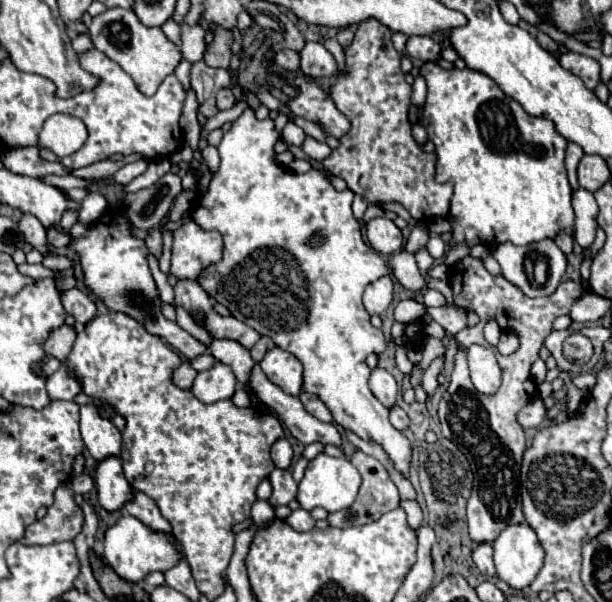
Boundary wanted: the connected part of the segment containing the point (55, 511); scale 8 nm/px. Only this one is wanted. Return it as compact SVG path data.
M71 482L59 484L55 490L55 502L47 508L45 518L35 520L27 526L27 532L19 540L19 544L37 546L37 544L55 544L73 540L83 526L83 512L73 500Z

